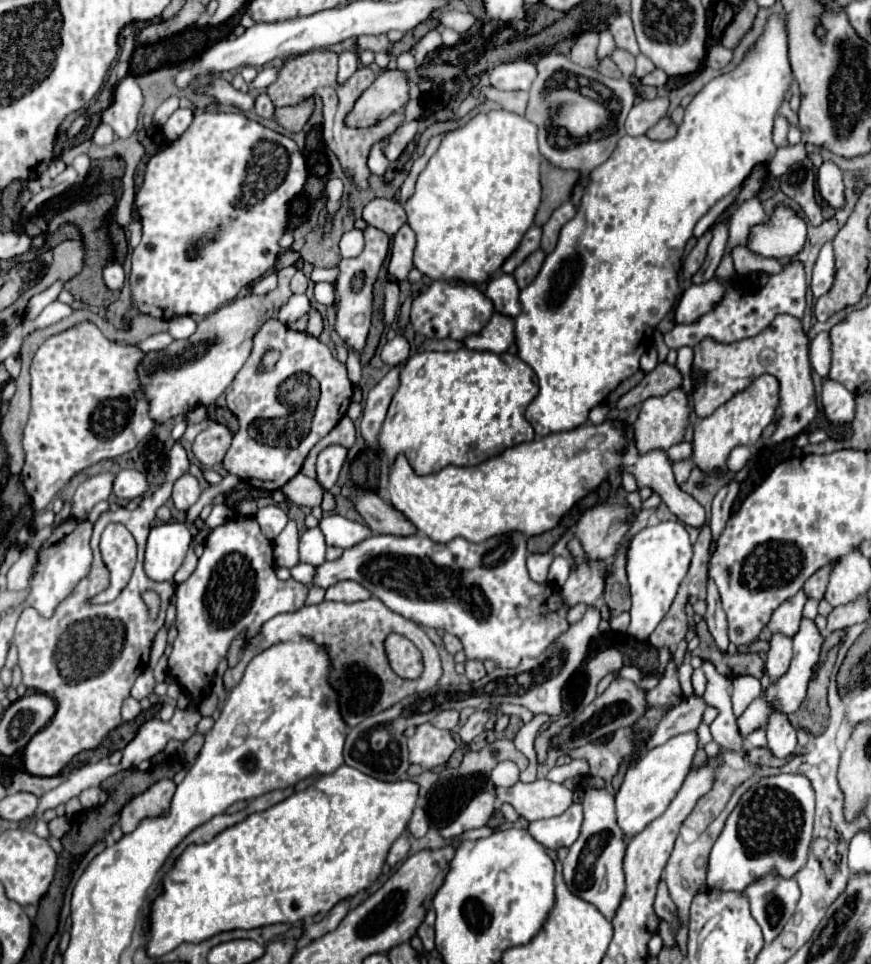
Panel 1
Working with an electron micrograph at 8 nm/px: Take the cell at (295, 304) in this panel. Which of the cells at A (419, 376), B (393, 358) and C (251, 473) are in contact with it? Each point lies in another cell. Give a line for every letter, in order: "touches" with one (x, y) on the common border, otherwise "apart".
A: apart
B: apart
C: touches (281, 321)

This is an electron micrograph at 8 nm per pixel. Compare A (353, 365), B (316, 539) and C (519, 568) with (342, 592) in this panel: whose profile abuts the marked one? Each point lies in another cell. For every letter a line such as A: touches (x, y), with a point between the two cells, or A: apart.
A: apart
B: apart
C: touches (355, 582)

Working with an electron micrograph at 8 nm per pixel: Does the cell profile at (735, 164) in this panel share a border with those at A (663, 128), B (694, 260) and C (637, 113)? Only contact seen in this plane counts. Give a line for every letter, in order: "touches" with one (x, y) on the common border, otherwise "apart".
A: touches (662, 140)
B: touches (680, 267)
C: touches (634, 136)

